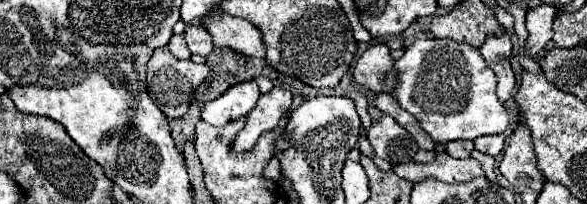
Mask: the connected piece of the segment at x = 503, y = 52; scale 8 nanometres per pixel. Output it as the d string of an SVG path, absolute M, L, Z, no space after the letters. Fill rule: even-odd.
M508 33L500 37L490 35L486 43L480 47L482 59L498 77L498 99L502 103L512 97L512 91L516 87L516 77L510 67L510 53L512 53L512 41Z

